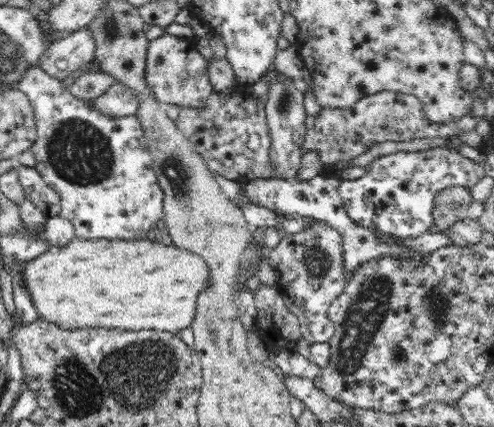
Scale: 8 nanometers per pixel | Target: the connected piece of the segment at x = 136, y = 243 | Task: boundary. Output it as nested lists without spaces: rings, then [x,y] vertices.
[[[76,237],[72,242],[69,242],[66,246],[55,247],[50,246],[43,254],[37,256],[37,258],[25,261],[22,264],[22,275],[20,276],[24,287],[27,289],[31,300],[36,306],[38,315],[41,316],[41,320],[49,320],[53,324],[57,324],[61,328],[75,330],[77,328],[117,328],[119,331],[165,331],[170,333],[181,332],[184,328],[190,327],[193,319],[195,318],[195,298],[201,290],[205,290],[209,286],[209,268],[207,264],[203,262],[201,256],[197,254],[191,254],[191,252],[185,252],[185,250],[179,250],[175,246],[161,246],[161,244],[151,244],[148,239],[142,240],[86,240]]]

